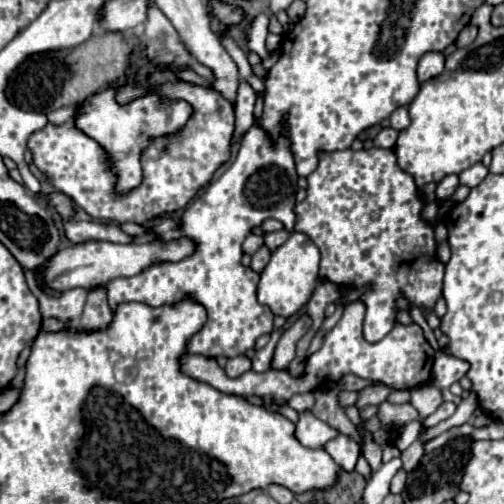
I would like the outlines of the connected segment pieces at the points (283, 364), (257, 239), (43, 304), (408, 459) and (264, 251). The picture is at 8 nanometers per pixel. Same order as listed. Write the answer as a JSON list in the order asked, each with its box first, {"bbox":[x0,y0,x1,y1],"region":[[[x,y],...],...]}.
[{"bbox":[272,316,310,370],"region":[[[302,316],[282,334],[272,358],[272,370],[286,370],[290,366],[290,362],[296,358],[296,342],[306,334],[310,324],[310,316]]]},{"bbox":[242,234,264,254],"region":[[[248,234],[248,236],[246,236],[246,240],[244,240],[244,244],[242,244],[242,250],[244,250],[246,254],[254,254],[262,244],[264,244],[264,238],[262,238],[262,236]]]},{"bbox":[24,270,88,322],"region":[[[24,270],[24,275],[28,287],[36,296],[38,296],[38,302],[40,302],[40,312],[44,318],[58,318],[58,320],[70,320],[70,322],[76,322],[80,316],[82,316],[82,310],[84,310],[84,304],[86,304],[86,296],[88,292],[84,288],[72,288],[72,290],[66,290],[60,298],[52,298],[52,296],[46,296],[34,278],[34,275],[29,270]]]},{"bbox":[400,440,422,472],"region":[[[416,440],[410,448],[406,448],[406,450],[400,454],[400,458],[402,458],[402,462],[404,462],[404,470],[410,472],[410,470],[418,464],[418,460],[422,458],[422,442]]]},{"bbox":[252,246,270,272],"region":[[[262,246],[254,256],[252,256],[252,268],[256,270],[256,272],[262,272],[264,270],[264,264],[268,264],[268,260],[270,260],[270,250],[266,248],[266,246]]]}]

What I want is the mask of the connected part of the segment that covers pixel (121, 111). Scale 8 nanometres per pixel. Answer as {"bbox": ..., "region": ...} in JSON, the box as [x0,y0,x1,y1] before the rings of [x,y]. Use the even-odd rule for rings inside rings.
{"bbox":[76,90,192,192],"region":[[[102,90],[86,100],[82,110],[76,114],[76,126],[92,136],[96,142],[100,142],[106,152],[110,154],[110,160],[120,176],[118,186],[120,192],[128,192],[136,188],[142,180],[142,170],[140,170],[140,150],[148,146],[148,140],[152,136],[162,136],[162,134],[172,134],[180,130],[186,120],[192,114],[190,104],[186,102],[162,102],[156,94],[148,94],[140,100],[134,100],[128,106],[118,106],[114,100],[116,90]]]}

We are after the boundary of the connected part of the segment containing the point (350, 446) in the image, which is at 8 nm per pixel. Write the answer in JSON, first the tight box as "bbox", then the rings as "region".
{"bbox":[324,434,360,472],"region":[[[338,434],[330,442],[326,442],[324,444],[324,450],[346,472],[352,472],[354,470],[356,460],[358,460],[358,454],[360,454],[360,446],[354,442],[352,436],[346,436],[346,434]]]}

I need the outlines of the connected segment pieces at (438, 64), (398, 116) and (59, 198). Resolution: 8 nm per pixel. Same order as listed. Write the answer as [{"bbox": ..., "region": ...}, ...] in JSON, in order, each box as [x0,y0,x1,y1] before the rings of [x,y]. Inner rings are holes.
[{"bbox":[418,52,444,84],"region":[[[428,52],[418,62],[418,82],[424,84],[436,78],[444,70],[444,56],[440,52]]]},{"bbox":[390,106,410,130],"region":[[[402,106],[402,108],[396,108],[396,112],[392,112],[392,116],[390,116],[390,124],[392,124],[392,128],[396,128],[396,130],[408,128],[408,124],[410,124],[408,110],[406,110],[404,106]]]},{"bbox":[52,194,72,216],"region":[[[54,194],[52,196],[52,202],[54,202],[54,206],[56,206],[56,210],[62,214],[62,216],[72,216],[72,202],[64,196],[64,194]]]}]

